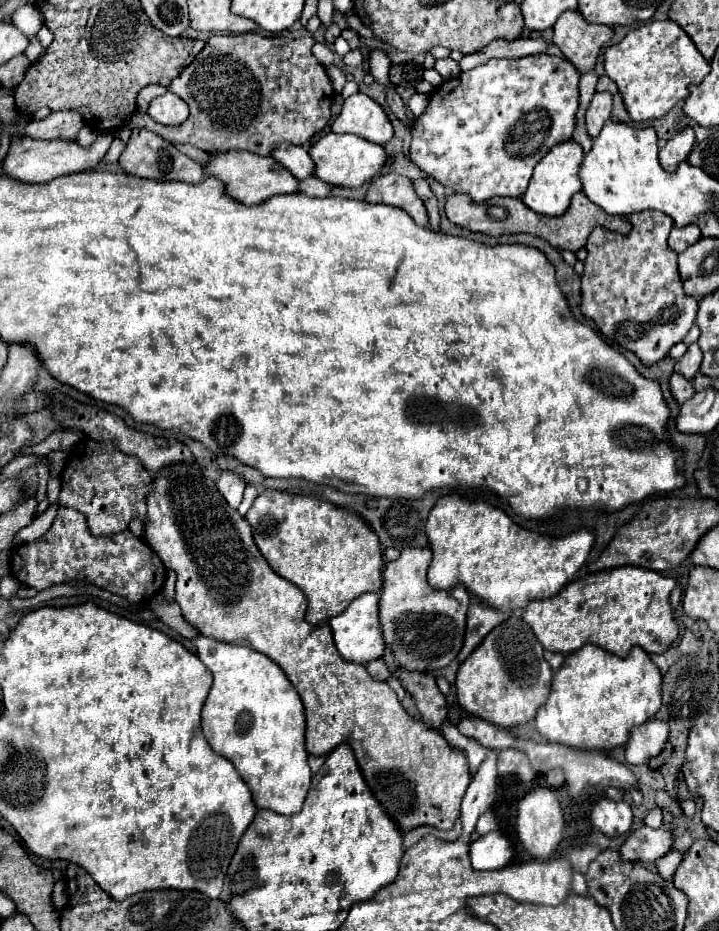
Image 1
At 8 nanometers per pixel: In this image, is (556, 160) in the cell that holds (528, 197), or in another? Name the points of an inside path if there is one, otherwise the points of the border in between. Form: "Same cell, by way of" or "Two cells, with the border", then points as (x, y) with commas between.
Same cell, by way of (541, 178)

